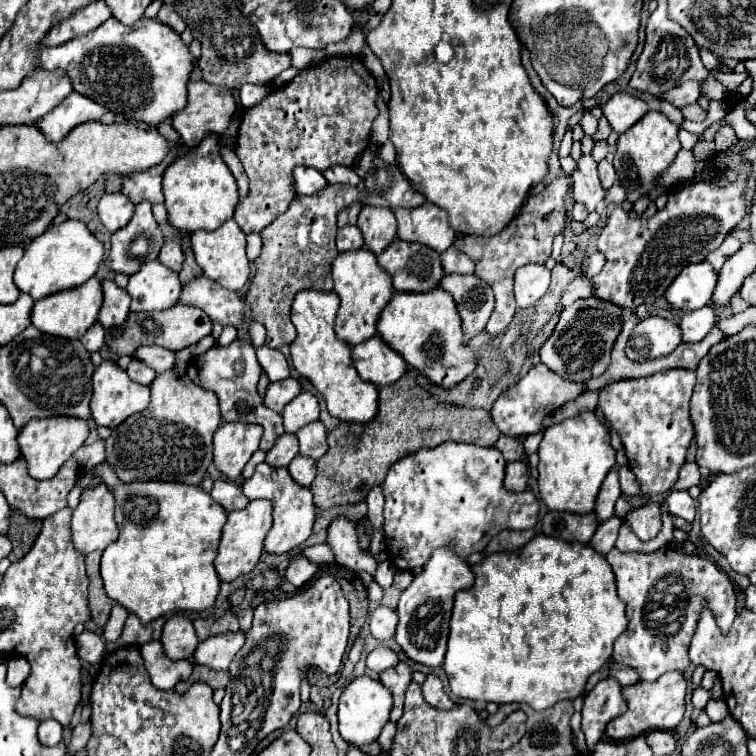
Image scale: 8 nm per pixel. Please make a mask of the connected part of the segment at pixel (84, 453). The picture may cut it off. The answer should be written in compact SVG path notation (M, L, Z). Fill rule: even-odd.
M97 440L93 444L85 444L79 448L73 458L83 466L83 468L93 468L95 464L105 460L105 440Z

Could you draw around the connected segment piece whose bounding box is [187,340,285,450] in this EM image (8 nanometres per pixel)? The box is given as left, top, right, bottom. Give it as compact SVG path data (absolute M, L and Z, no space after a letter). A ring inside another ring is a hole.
M235 340L229 346L213 346L209 352L205 352L203 356L199 356L193 364L189 364L187 374L189 378L199 384L205 390L215 392L215 396L219 398L219 406L221 406L221 416L225 422L253 422L253 424L261 424L263 426L263 450L269 450L275 440L285 432L283 430L283 418L281 414L269 410L259 392L257 392L257 380L261 376L263 368L257 362L255 356L255 348L253 344L245 342L245 340Z

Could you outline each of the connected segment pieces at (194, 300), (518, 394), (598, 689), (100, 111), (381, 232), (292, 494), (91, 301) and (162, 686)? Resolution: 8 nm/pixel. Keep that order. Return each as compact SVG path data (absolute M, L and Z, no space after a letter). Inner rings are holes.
M199 276L185 286L179 302L201 308L213 322L219 322L221 326L233 326L239 330L245 324L247 306L243 298L237 292L217 286L217 282L205 276Z
M537 364L513 388L509 388L497 398L497 402L491 408L491 416L499 432L507 436L527 436L541 430L541 422L547 416L547 410L563 406L567 400L577 398L581 392L583 392L581 382L565 382L561 376L553 374L553 370L549 370L547 366Z
M603 678L595 688L585 696L583 702L583 734L587 740L589 752L595 750L595 744L603 738L607 722L625 714L627 702L621 694L621 684L615 678Z
M73 92L67 98L63 98L57 108L53 108L41 122L35 122L35 126L41 130L41 134L49 142L59 142L65 138L67 132L71 132L75 126L91 120L99 120L107 110L99 106L97 102Z
M363 206L363 210L359 212L357 228L363 234L365 248L377 256L381 254L381 250L385 250L385 246L389 246L389 242L395 240L395 214L391 212L391 208Z
M261 462L255 468L251 480L245 480L243 492L249 498L267 498L273 502L273 526L265 538L265 550L273 554L287 554L295 546L303 544L311 536L311 528L315 522L315 506L313 494L309 488L293 482L287 468L273 468L267 462Z
M93 276L81 288L57 292L53 296L43 298L41 302L35 302L31 322L35 328L39 328L45 334L53 334L59 338L81 338L89 330L89 326L93 326L97 322L101 302L103 302L101 280Z
M149 642L141 646L141 656L147 672L151 674L153 686L159 690L173 690L177 682L187 680L193 672L189 660L171 660L167 658L161 642Z

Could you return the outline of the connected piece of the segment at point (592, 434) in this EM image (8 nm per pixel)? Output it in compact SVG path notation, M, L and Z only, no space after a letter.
M591 410L549 426L539 444L539 458L537 484L541 500L549 510L573 514L587 514L593 510L601 482L615 466L615 450L609 444L609 430Z

